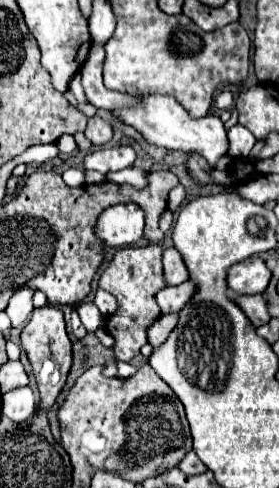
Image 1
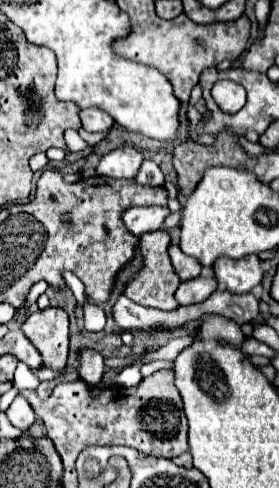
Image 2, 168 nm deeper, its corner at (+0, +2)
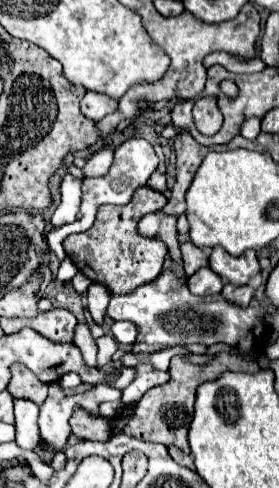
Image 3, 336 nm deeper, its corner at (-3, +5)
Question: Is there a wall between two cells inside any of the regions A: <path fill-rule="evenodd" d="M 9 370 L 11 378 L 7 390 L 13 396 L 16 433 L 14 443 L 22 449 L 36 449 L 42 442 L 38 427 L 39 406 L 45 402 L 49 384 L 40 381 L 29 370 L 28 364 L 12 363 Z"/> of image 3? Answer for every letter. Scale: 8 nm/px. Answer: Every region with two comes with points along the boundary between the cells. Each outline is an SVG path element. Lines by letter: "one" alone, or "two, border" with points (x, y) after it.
A: two, border (13, 399), (24, 397), (30, 399), (38, 407)

